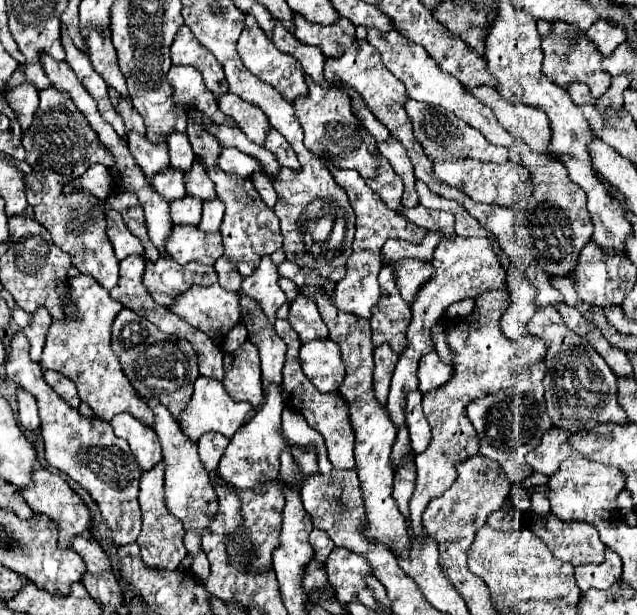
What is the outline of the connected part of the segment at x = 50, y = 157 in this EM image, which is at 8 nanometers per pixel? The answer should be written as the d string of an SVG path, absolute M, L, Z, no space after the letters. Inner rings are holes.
M49 87L39 91L39 99L41 103L33 123L23 135L23 147L27 151L25 161L33 167L33 171L51 169L65 177L81 177L95 163L101 163L107 169L115 165L115 159L99 143L99 137L91 125L79 125L79 121L85 121L85 117L75 105L71 105L71 97L67 97L67 93L59 93L55 87Z

